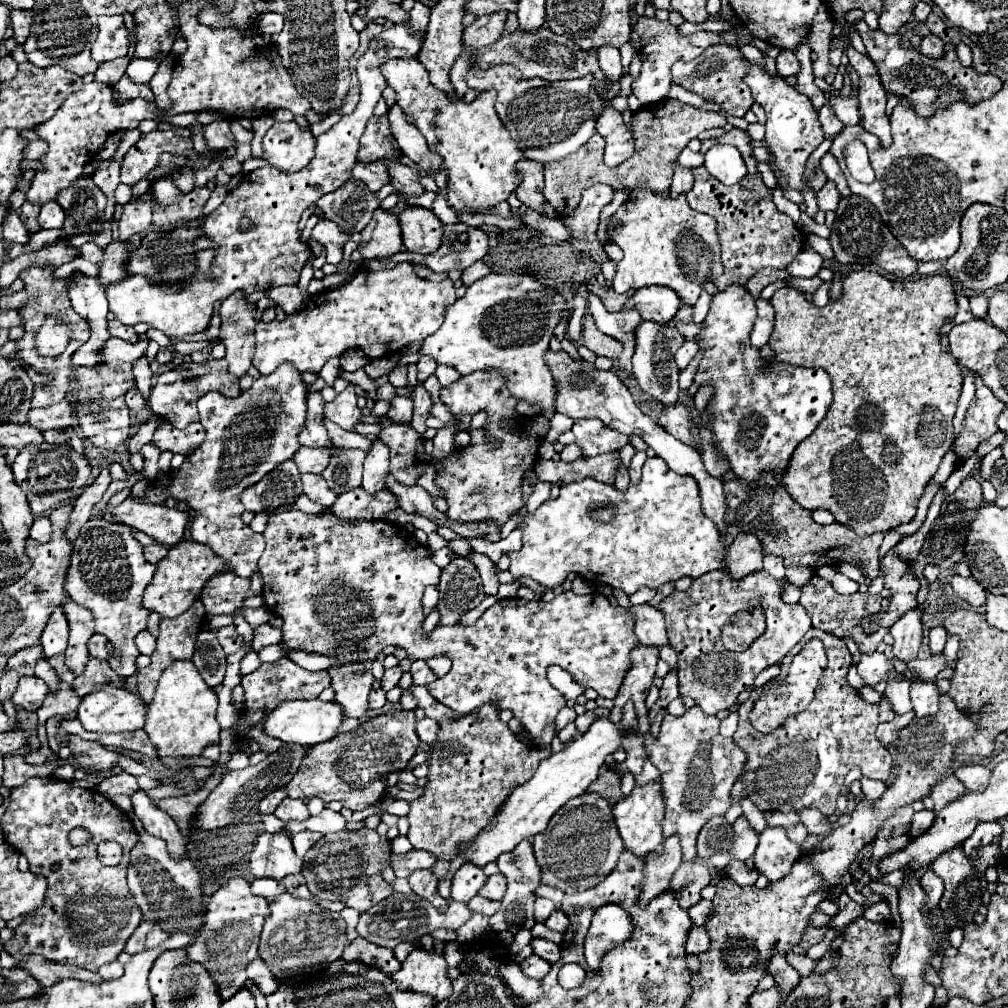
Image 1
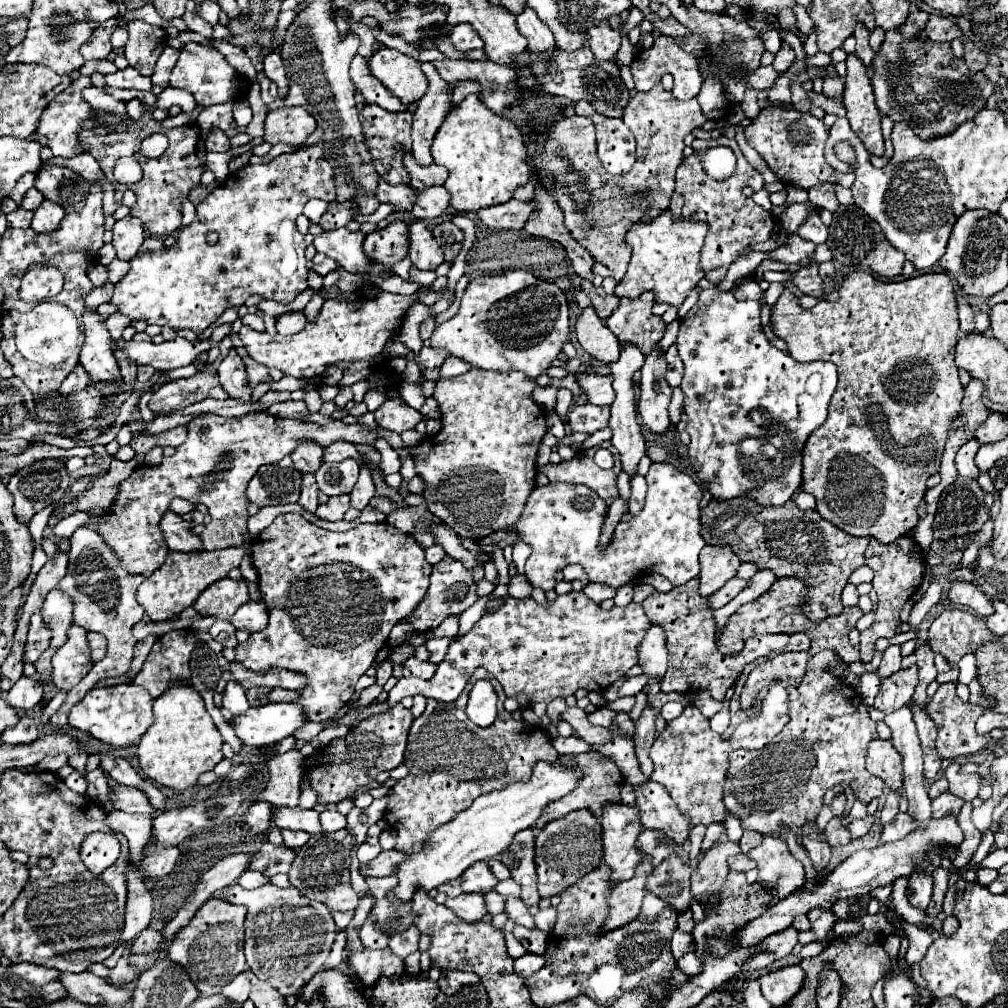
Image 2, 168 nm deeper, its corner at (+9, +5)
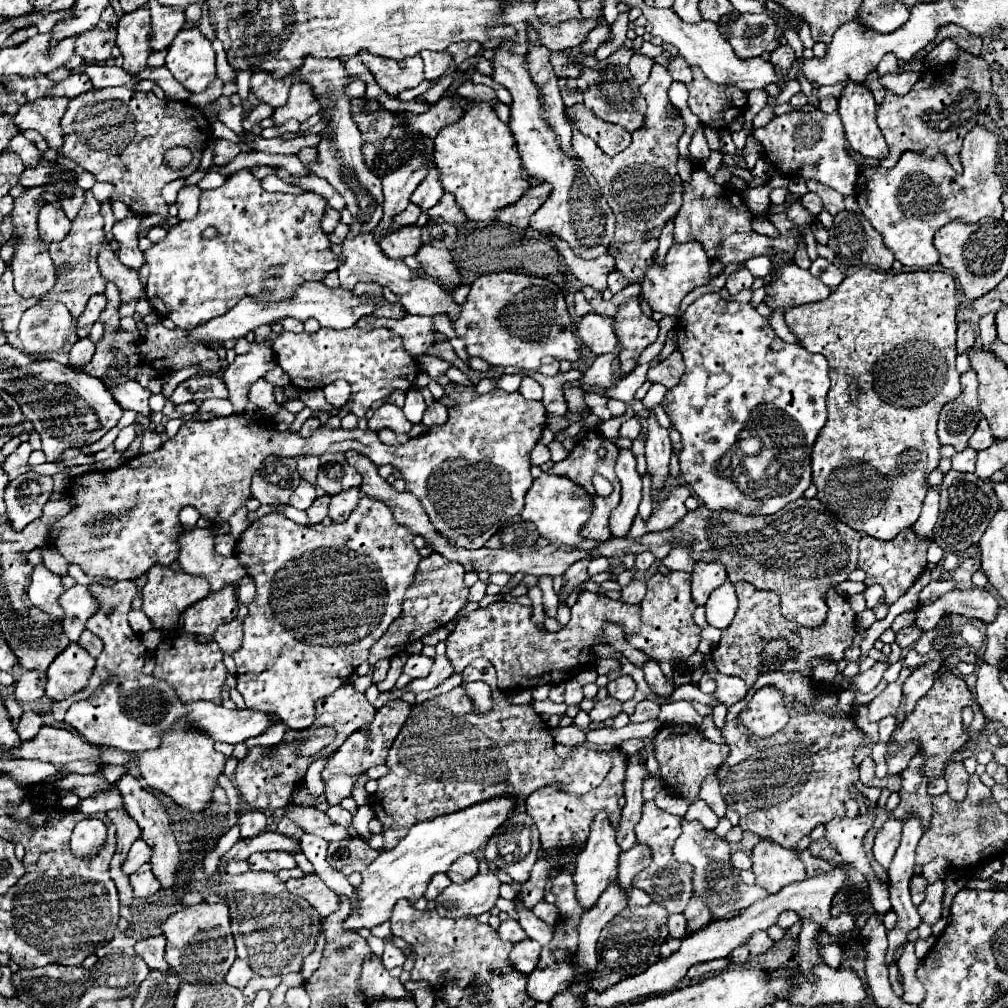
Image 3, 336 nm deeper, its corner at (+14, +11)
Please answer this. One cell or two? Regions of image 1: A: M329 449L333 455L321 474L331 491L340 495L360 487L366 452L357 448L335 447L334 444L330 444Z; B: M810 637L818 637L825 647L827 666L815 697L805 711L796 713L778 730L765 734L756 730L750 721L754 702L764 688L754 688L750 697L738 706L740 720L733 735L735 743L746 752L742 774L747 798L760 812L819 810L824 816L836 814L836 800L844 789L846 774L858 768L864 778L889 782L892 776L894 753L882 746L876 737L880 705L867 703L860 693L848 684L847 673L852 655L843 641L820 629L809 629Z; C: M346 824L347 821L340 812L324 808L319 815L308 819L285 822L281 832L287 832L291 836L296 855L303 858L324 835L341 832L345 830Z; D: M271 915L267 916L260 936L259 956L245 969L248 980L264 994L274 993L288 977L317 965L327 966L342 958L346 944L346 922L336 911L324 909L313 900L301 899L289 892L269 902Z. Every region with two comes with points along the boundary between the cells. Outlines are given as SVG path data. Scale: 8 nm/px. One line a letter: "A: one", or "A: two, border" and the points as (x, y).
A: one
B: one
C: two, border (291, 836), (304, 829), (317, 831), (322, 836)
D: two, border (259, 955), (269, 969), (280, 982)

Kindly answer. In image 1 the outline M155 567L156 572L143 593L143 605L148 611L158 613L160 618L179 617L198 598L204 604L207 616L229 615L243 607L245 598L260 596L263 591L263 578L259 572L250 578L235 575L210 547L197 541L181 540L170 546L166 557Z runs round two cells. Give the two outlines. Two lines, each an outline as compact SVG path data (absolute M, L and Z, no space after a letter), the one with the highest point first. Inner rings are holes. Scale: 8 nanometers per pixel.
M186 540L170 546L166 557L155 564L155 567L156 572L143 593L143 605L148 611L158 613L160 618L170 619L179 617L201 597L202 589L212 575L229 570L229 566L210 547Z
M232 570L219 572L206 581L200 600L207 616L232 614L243 607L243 600L260 596L263 591L263 578L259 572L250 578L235 575Z

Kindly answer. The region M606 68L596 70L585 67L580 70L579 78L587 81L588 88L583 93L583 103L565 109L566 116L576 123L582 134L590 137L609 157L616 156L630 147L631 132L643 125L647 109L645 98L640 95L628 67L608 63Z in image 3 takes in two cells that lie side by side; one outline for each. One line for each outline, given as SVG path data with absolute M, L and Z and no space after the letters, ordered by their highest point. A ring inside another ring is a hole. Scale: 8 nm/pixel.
M608 63L606 68L596 70L595 67L585 67L580 70L579 78L587 81L588 88L583 93L583 104L592 109L595 116L606 122L620 124L628 132L637 130L643 125L644 114L647 109L645 98L640 95L639 87L634 82L628 67Z
M583 103L565 109L565 114L576 123L580 132L598 144L607 156L616 156L630 147L632 137L626 128L601 120Z

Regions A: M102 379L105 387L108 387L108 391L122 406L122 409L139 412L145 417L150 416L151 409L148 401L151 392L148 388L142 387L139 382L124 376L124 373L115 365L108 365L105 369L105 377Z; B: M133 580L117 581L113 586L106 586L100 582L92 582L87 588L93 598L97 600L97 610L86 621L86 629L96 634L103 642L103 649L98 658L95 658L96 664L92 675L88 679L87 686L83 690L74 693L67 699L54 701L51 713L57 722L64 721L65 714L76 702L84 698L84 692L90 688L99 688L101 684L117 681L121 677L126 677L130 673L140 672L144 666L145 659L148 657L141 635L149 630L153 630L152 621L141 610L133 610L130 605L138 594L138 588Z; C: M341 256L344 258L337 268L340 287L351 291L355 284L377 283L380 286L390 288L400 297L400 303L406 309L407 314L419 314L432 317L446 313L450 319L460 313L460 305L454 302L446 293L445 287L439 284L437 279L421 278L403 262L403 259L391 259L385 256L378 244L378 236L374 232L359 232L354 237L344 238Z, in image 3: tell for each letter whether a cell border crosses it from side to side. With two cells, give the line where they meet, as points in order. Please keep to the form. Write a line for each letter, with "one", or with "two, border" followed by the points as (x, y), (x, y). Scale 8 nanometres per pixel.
A: one
B: two, border (131, 609), (128, 613), (127, 621), (139, 636)
C: one

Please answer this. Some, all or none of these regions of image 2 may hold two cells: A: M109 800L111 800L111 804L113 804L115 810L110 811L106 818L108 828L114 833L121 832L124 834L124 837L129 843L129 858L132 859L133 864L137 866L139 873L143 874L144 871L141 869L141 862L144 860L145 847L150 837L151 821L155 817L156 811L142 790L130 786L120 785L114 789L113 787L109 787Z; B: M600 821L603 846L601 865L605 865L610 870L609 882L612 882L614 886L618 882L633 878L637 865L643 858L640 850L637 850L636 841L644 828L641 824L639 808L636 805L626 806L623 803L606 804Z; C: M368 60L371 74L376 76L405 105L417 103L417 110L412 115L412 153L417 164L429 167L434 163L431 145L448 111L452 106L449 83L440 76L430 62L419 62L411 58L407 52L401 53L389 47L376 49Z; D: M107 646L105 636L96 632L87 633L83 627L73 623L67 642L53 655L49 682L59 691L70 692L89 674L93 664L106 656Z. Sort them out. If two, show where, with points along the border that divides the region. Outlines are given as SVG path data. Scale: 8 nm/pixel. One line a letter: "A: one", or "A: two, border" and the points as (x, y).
A: two, border (115, 809), (135, 812), (154, 815)
B: one
C: two, border (422, 62), (420, 68), (426, 78), (427, 87), (418, 102)
D: two, border (88, 633), (86, 638), (90, 658), (94, 662)

